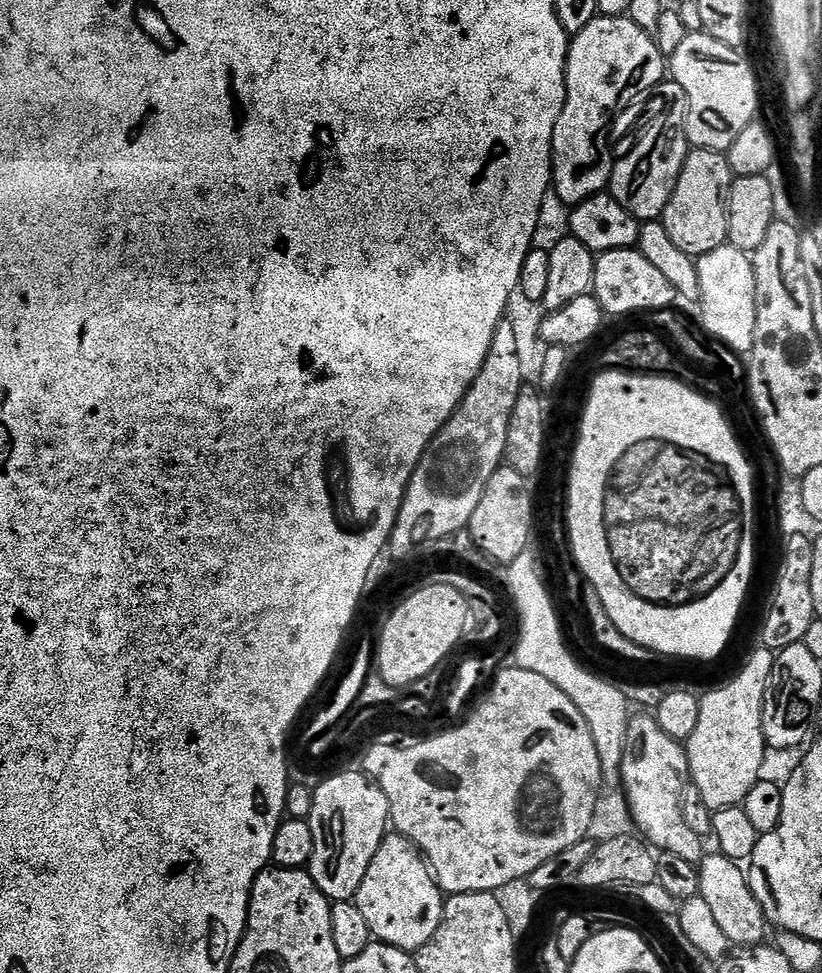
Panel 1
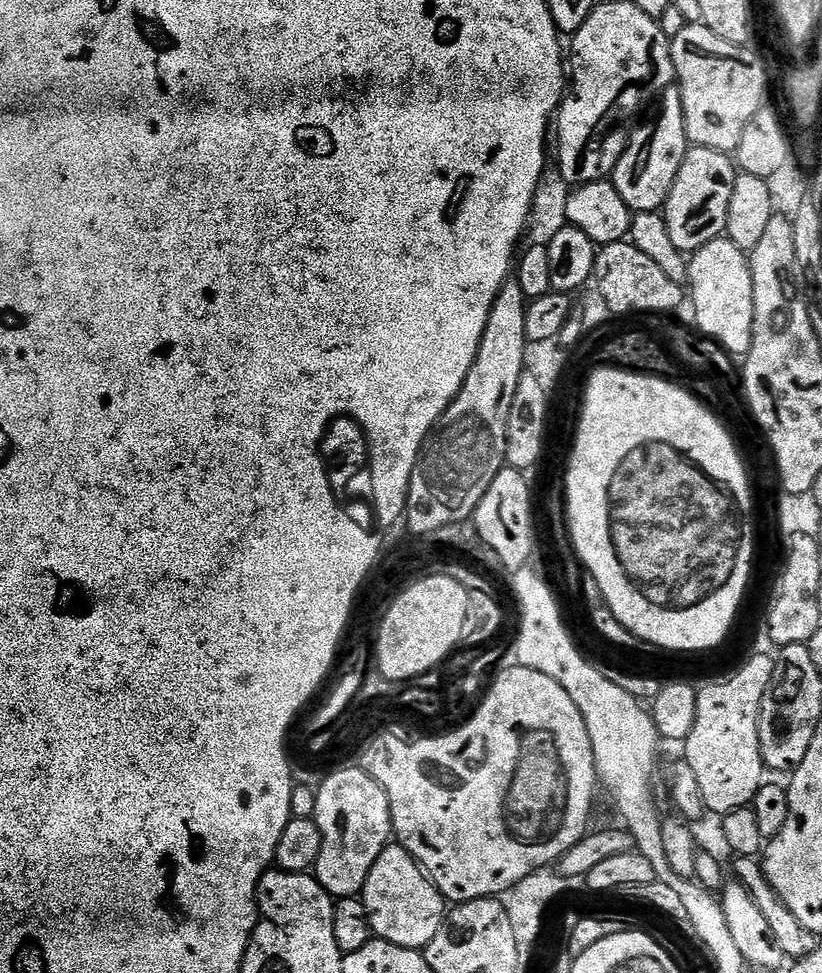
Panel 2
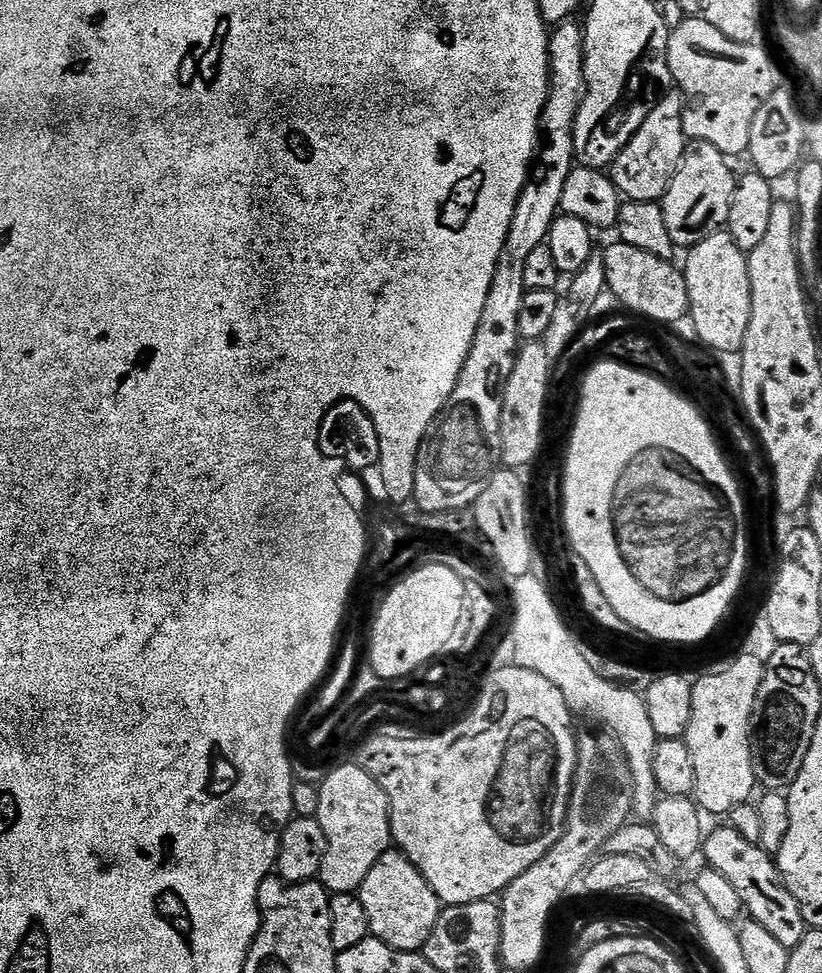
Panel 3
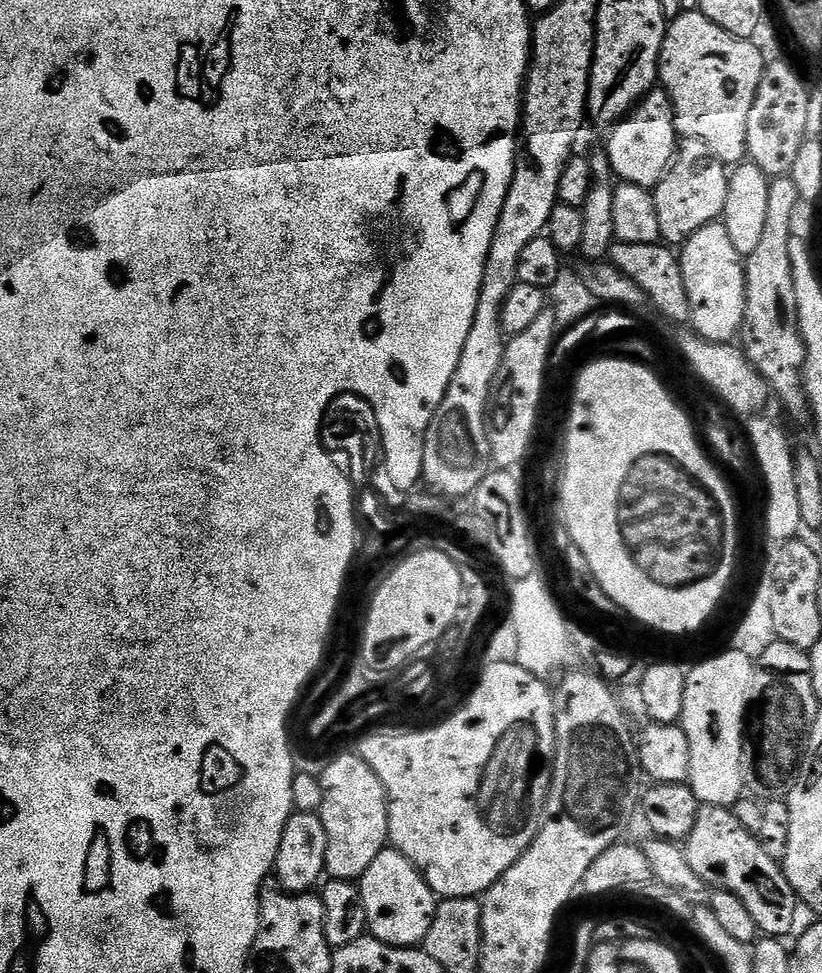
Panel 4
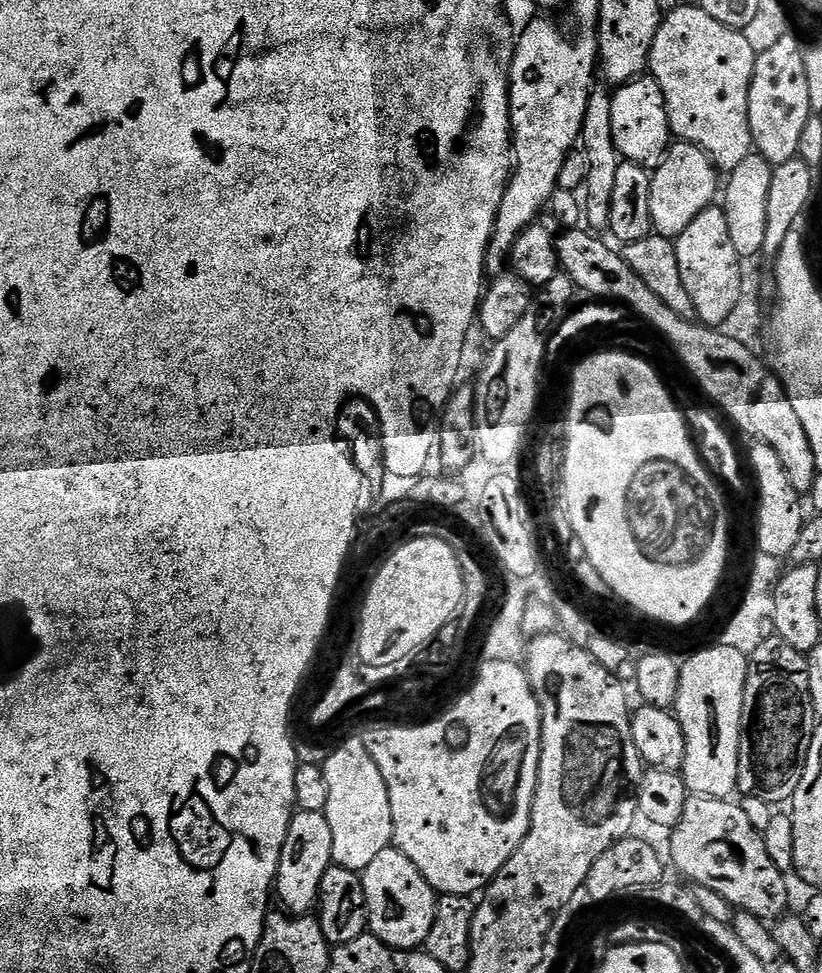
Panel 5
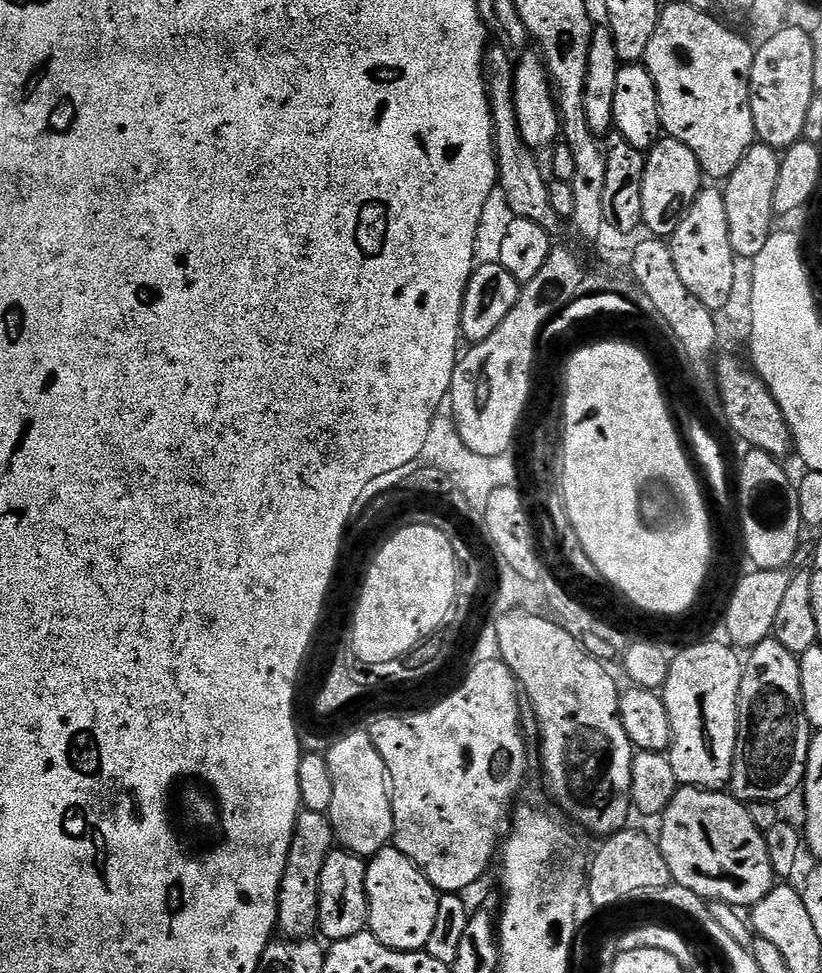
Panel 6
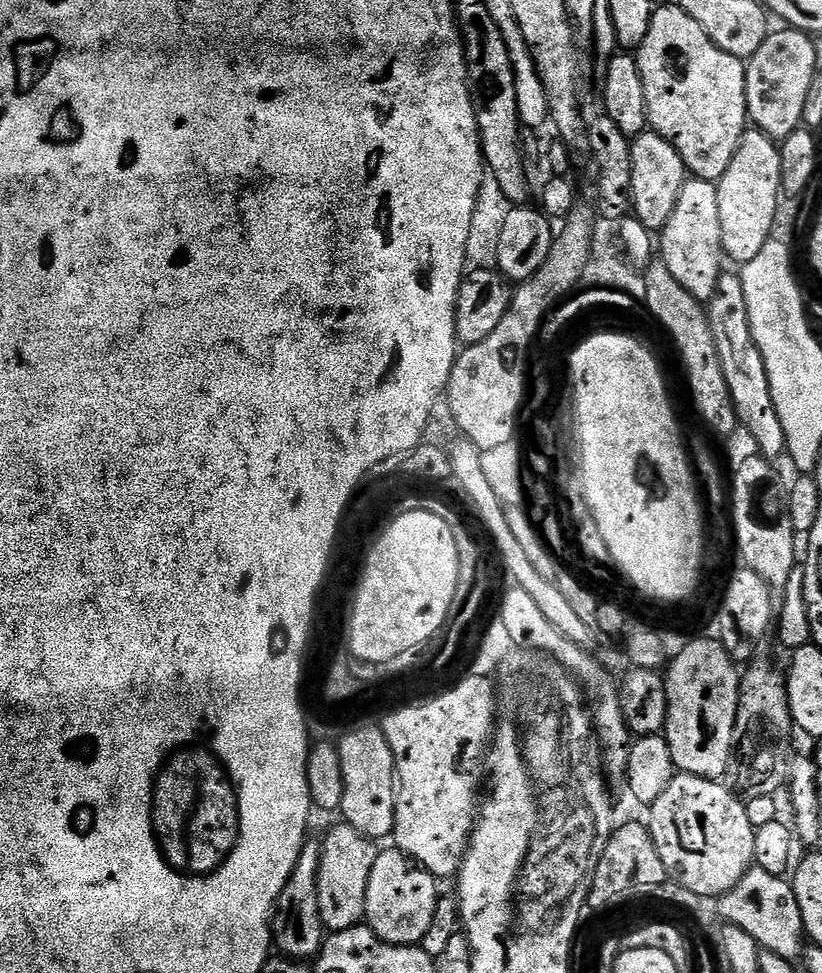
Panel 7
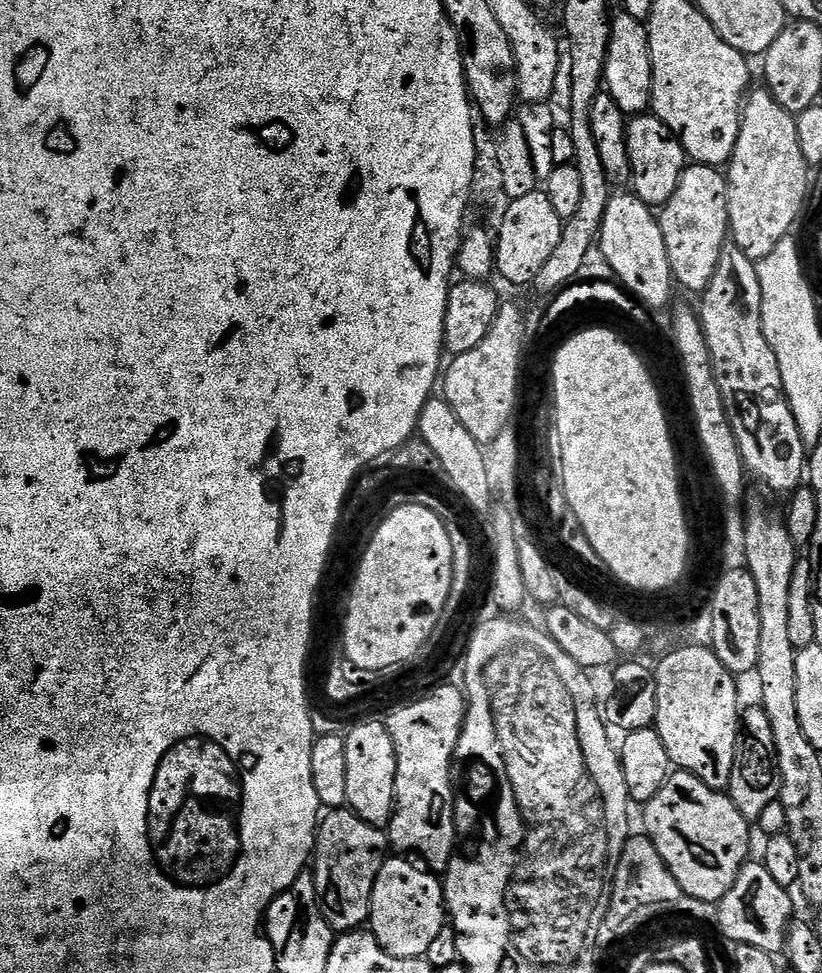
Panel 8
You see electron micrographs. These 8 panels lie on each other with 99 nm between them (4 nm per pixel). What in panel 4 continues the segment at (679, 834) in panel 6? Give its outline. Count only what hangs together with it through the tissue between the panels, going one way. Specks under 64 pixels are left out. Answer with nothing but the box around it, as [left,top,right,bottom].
[683,807,797,937]

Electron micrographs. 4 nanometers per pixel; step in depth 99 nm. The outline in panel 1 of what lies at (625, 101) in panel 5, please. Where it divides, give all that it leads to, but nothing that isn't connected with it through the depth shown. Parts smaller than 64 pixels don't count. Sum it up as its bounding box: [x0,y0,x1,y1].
[611,82,690,222]

